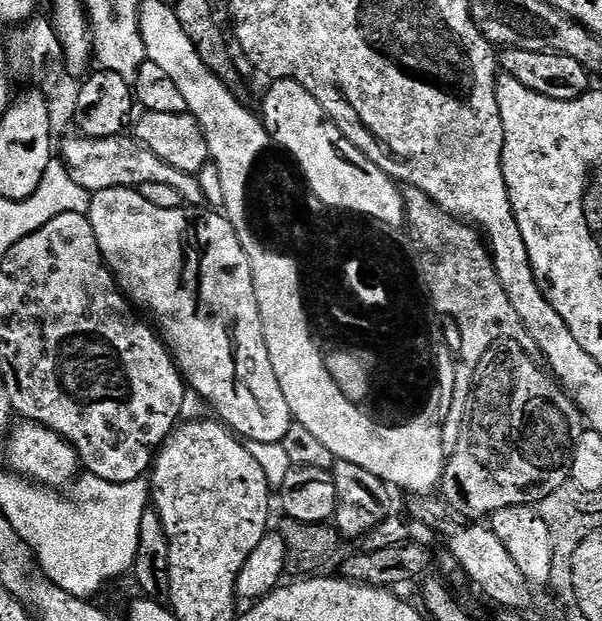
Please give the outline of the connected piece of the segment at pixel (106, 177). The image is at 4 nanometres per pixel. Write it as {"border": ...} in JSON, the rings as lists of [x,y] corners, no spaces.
{"border":[[[119,135],[104,139],[73,136],[63,143],[60,160],[66,166],[68,175],[72,175],[72,179],[76,179],[76,183],[80,183],[80,187],[84,187],[91,195],[109,189],[132,189],[144,183],[161,183],[172,187],[187,206],[206,205],[204,191],[200,191],[200,183],[195,174],[176,171],[176,167],[164,163],[160,155],[153,153],[147,145],[142,145],[133,136]]]}

